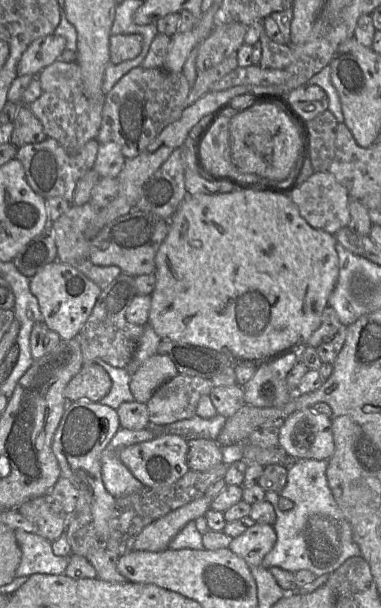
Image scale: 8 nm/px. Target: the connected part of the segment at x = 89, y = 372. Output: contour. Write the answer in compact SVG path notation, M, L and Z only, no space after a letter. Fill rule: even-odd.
M85 363L65 387L64 396L67 402L100 402L109 393L111 386L110 376L99 364Z

